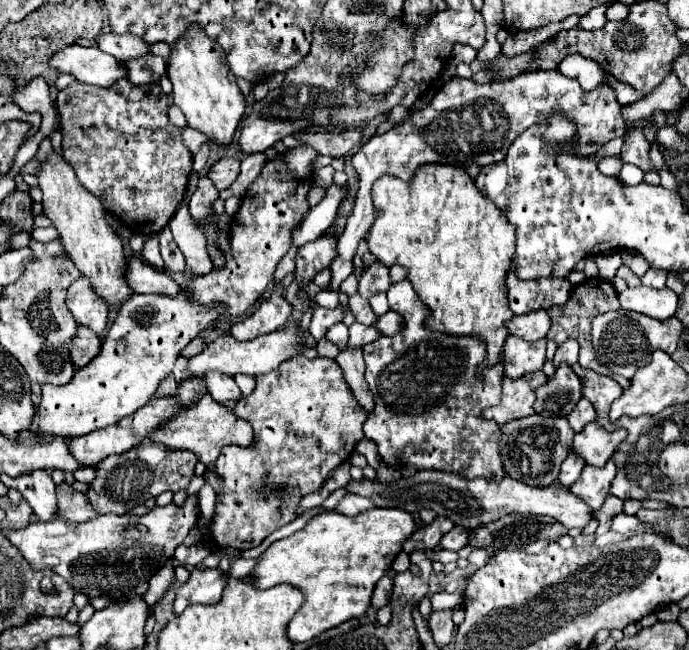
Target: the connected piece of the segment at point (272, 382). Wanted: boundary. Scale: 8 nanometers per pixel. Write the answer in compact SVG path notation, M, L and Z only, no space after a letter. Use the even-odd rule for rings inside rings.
M302 354L282 362L274 372L256 376L254 392L236 404L234 414L252 426L254 444L248 448L224 446L214 464L222 488L216 496L210 536L220 548L246 550L258 546L278 526L296 520L300 500L320 490L328 476L348 460L350 452L362 440L362 424L368 416L354 404L354 396L350 396L350 388L346 388L342 370L334 360L308 360ZM318 434L320 438L316 440L320 442L314 440ZM290 486L294 486L292 492L286 490ZM264 488L276 490L264 496ZM262 502L268 508L266 520L260 520Z

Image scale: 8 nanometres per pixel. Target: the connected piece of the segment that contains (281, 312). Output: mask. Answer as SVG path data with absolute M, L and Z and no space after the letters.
M272 294L270 298L260 302L260 308L254 314L234 322L230 334L236 340L252 340L256 336L270 334L286 326L290 312L292 306L286 302L286 298L282 294Z

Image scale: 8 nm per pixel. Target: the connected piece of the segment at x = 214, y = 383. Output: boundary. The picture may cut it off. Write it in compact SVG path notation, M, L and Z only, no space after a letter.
M208 370L202 376L202 380L206 382L208 394L216 402L224 404L226 400L240 400L240 390L238 390L238 386L236 386L236 382L234 382L232 376L226 376L226 374L216 372L216 370Z

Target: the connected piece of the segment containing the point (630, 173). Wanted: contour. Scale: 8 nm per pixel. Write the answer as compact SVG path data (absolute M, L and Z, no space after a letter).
M625 163L619 173L619 180L627 186L635 186L643 181L644 172L633 164Z

